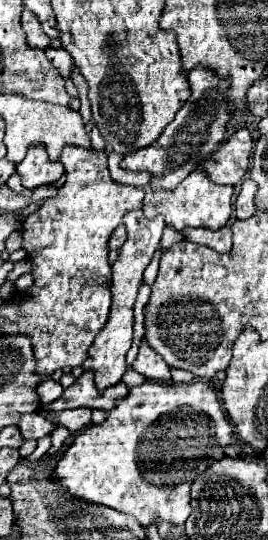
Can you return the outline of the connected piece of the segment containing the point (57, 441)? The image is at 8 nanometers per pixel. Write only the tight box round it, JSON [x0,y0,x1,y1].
[44,425,70,457]

